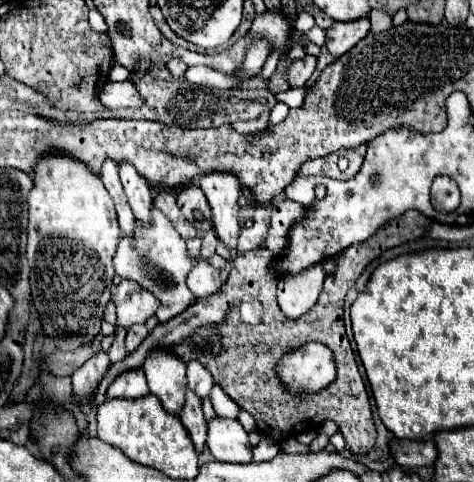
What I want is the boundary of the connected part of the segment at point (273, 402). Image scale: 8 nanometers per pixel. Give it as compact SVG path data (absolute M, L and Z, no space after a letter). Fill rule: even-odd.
M406 211L404 215L394 217L390 223L380 227L378 233L372 235L366 243L346 247L340 255L334 257L336 271L326 275L324 289L316 305L296 321L288 319L276 303L278 277L270 273L270 261L274 261L276 255L268 255L268 249L264 247L238 253L236 259L232 261L232 271L228 275L228 281L222 285L222 289L216 295L196 299L194 305L190 305L190 309L186 309L182 315L156 325L148 333L146 341L142 341L142 345L134 353L130 353L124 361L114 363L110 367L110 371L104 375L98 387L96 401L104 403L106 387L118 373L140 369L146 353L152 347L162 345L174 349L174 353L182 361L196 359L202 365L206 365L206 369L214 377L214 383L218 383L226 391L226 395L238 403L240 409L246 409L256 419L256 429L266 437L274 441L284 441L294 433L300 435L304 431L318 431L324 419L336 419L348 449L356 455L366 455L376 441L376 427L372 421L372 411L370 411L364 381L358 373L352 347L344 333L344 321L342 321L344 297L372 259L376 259L382 251L390 247L402 245L410 239L424 237L430 225L432 221L420 211ZM310 341L320 341L332 349L338 375L328 389L322 389L318 393L290 393L280 383L276 367L286 353L292 353L294 349Z

